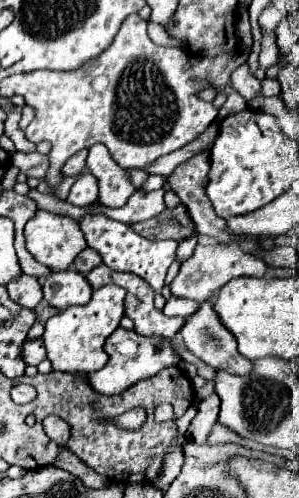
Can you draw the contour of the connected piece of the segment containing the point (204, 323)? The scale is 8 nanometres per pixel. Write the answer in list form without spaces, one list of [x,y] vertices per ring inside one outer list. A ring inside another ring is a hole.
[[[203,302],[201,308],[187,320],[187,324],[181,330],[181,336],[183,336],[183,342],[189,348],[189,352],[197,360],[201,360],[203,364],[211,366],[213,370],[225,370],[225,372],[231,372],[231,374],[237,374],[237,376],[247,376],[247,372],[251,372],[251,368],[253,368],[253,362],[247,360],[247,358],[243,358],[237,352],[235,338],[219,322],[219,316],[215,314],[215,310],[213,310],[213,306],[209,302]]]

